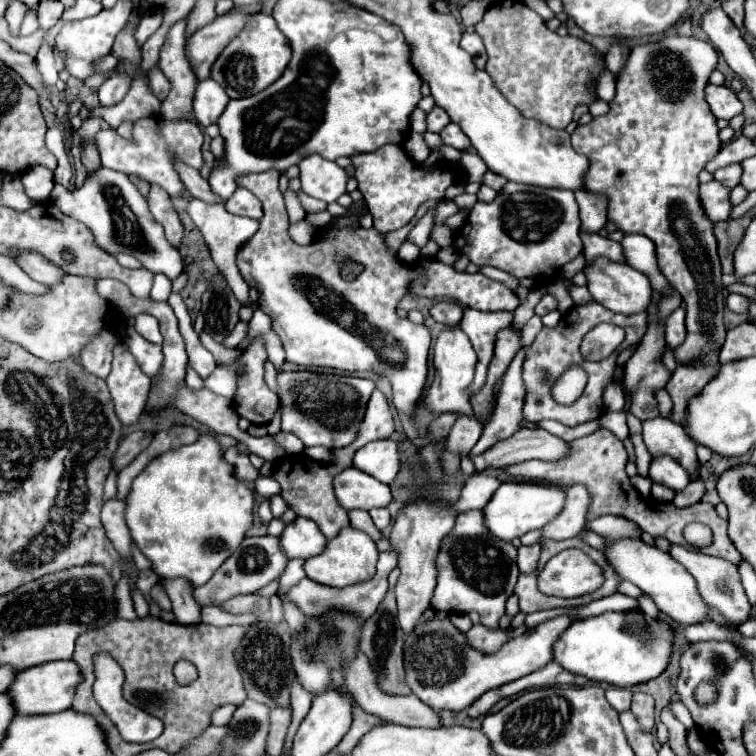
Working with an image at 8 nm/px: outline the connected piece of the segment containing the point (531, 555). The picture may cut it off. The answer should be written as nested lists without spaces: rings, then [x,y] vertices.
[[[540,544],[532,546],[520,546],[518,548],[518,568],[522,574],[530,574],[538,568],[538,558],[540,558]]]

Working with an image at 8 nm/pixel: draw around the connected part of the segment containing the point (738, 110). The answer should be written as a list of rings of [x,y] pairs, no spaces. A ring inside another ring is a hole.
[[[708,84],[706,86],[706,100],[708,100],[708,104],[710,104],[710,108],[712,108],[712,112],[714,112],[716,118],[730,120],[736,114],[742,114],[742,102],[726,86]]]

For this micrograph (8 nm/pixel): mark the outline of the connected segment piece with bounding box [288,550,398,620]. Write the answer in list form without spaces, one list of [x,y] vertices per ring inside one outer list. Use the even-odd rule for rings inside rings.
[[[388,550],[388,552],[380,552],[380,560],[378,560],[378,568],[372,580],[366,580],[362,584],[354,584],[354,586],[346,586],[346,588],[330,588],[330,586],[320,586],[316,582],[312,582],[310,578],[300,580],[294,588],[290,588],[288,598],[294,600],[298,604],[298,608],[306,614],[306,616],[316,616],[328,608],[340,608],[340,610],[348,610],[348,612],[356,612],[356,616],[360,616],[362,620],[368,620],[378,604],[382,602],[386,590],[388,590],[388,574],[398,566],[398,554],[396,550]]]

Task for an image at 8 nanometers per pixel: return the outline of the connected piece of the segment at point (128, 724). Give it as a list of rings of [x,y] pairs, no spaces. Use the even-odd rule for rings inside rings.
[[[98,652],[94,656],[94,674],[96,674],[96,682],[92,686],[94,690],[94,698],[96,702],[102,706],[102,710],[106,712],[106,716],[116,724],[120,736],[126,742],[150,742],[154,738],[160,736],[162,732],[162,722],[156,716],[146,714],[144,710],[128,704],[122,698],[122,682],[124,682],[124,672],[120,668],[120,664],[116,664],[116,660],[108,654],[108,652]]]

